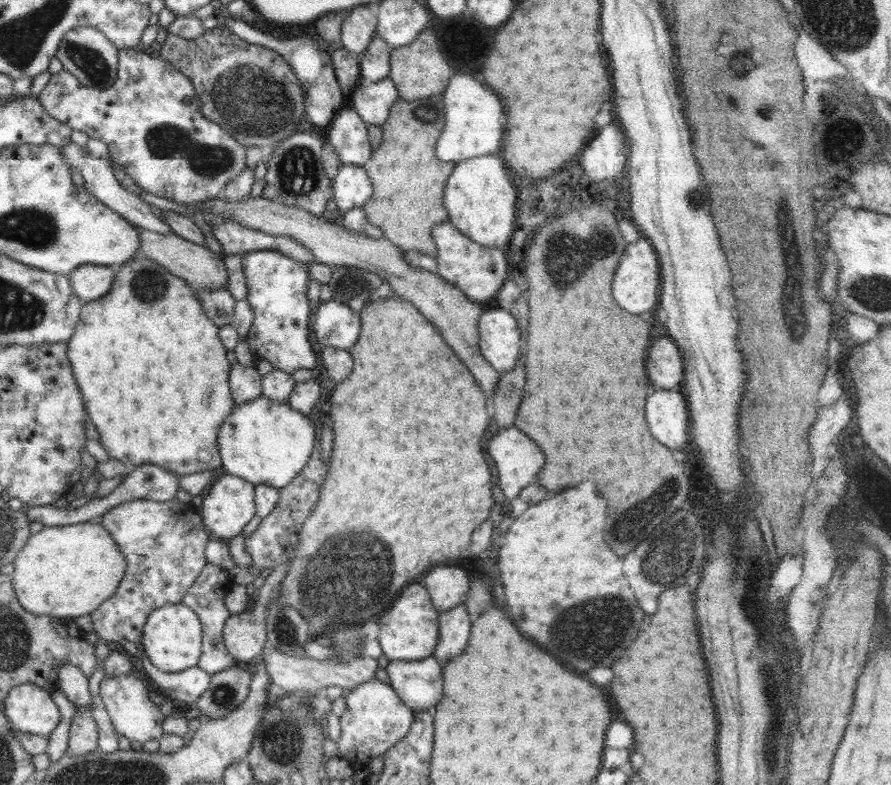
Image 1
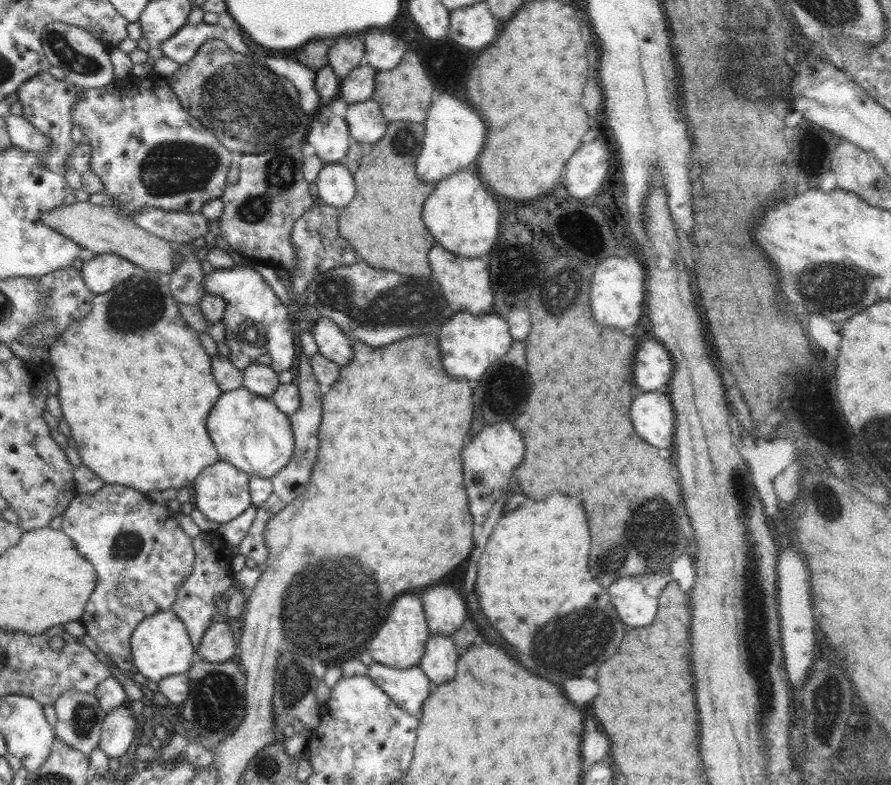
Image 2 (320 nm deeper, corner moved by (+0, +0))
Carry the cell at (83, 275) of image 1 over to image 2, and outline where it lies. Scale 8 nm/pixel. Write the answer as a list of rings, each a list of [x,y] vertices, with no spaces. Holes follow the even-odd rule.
[[[113,253],[96,255],[79,267],[86,286],[96,295],[112,290],[138,270],[135,264]]]

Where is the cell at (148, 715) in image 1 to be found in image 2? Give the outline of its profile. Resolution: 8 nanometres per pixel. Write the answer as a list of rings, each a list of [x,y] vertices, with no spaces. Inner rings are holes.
[[[129,702],[108,712],[101,729],[99,747],[110,758],[122,759],[144,724],[130,713]]]

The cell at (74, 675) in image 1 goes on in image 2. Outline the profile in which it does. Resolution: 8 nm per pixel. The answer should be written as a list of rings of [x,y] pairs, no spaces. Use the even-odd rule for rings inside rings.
[[[68,690],[63,692],[54,702],[56,718],[58,721],[53,726],[56,740],[65,742],[68,746],[83,752],[86,756],[99,746],[101,729],[107,713],[100,706],[94,693]]]

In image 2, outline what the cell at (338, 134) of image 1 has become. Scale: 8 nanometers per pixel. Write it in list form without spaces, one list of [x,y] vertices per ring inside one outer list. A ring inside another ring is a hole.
[[[322,106],[311,119],[305,142],[315,148],[316,156],[325,163],[338,163],[347,155],[350,133],[345,118]]]

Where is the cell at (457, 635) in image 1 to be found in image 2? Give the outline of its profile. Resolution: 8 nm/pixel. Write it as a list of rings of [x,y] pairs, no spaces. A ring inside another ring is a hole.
[[[432,634],[428,637],[425,644],[425,653],[422,655],[418,665],[433,685],[444,684],[444,682],[452,680],[452,676],[456,676],[456,660],[458,660],[456,648],[457,646],[454,644],[451,636]]]

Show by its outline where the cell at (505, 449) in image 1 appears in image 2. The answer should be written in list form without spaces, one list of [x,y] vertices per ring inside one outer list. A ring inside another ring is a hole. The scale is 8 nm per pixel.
[[[490,424],[482,432],[478,432],[466,448],[462,448],[462,470],[464,470],[464,488],[468,492],[470,512],[476,524],[482,524],[492,508],[492,504],[500,498],[500,494],[510,486],[512,468],[516,468],[524,458],[524,442],[522,434],[510,424]]]

